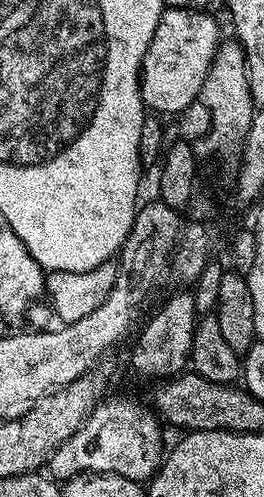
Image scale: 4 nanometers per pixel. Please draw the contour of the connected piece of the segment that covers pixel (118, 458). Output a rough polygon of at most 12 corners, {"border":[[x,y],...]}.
{"border":[[104,398],[50,474],[150,480],[165,458],[150,406]]}

